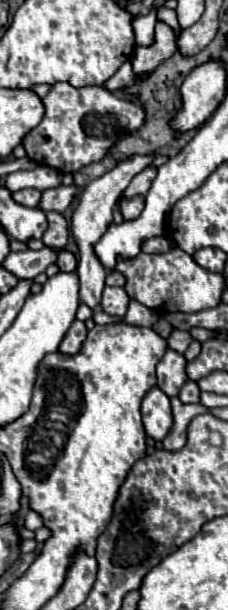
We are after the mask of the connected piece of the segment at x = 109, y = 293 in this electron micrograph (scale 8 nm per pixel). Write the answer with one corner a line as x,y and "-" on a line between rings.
104,287
100,307
112,317
124,317
128,309
130,299
126,297
126,291
122,287

